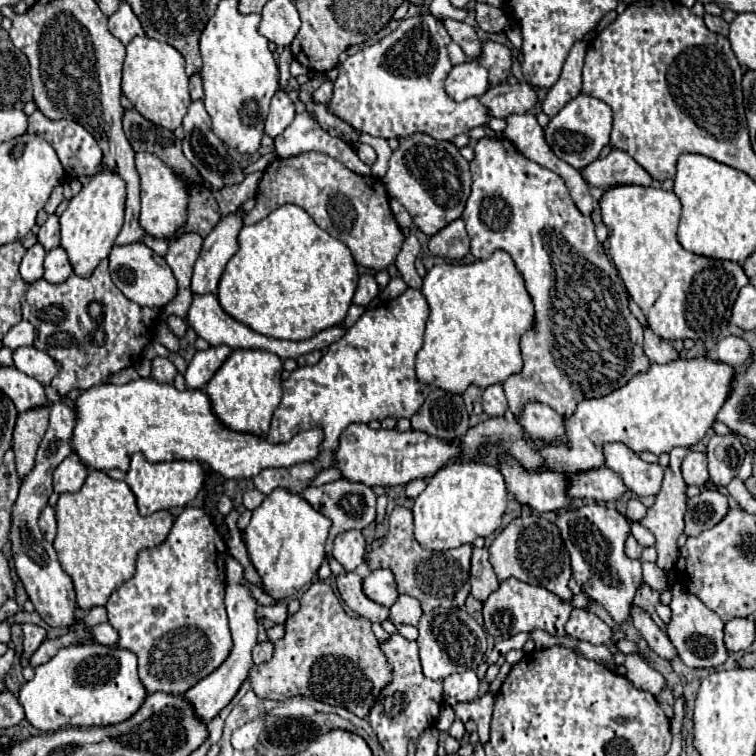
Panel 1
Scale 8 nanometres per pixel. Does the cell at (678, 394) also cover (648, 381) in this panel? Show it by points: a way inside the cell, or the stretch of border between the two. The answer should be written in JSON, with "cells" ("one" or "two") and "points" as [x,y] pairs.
{"cells":"one","points":[[663,383]]}

